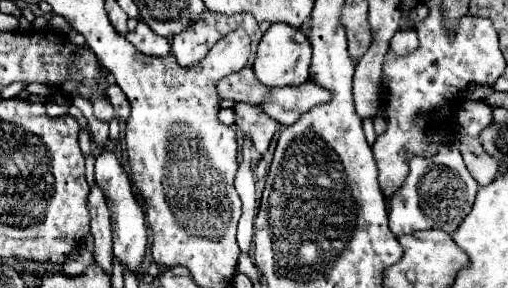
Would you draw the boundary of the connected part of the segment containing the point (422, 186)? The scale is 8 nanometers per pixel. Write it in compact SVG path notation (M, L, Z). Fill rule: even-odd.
M441 140L439 152L433 158L411 158L409 160L409 178L403 182L397 196L389 198L389 228L395 236L413 234L419 230L439 228L453 234L463 218L471 212L475 194L479 186L475 186L473 176L469 174L459 150L451 140Z

